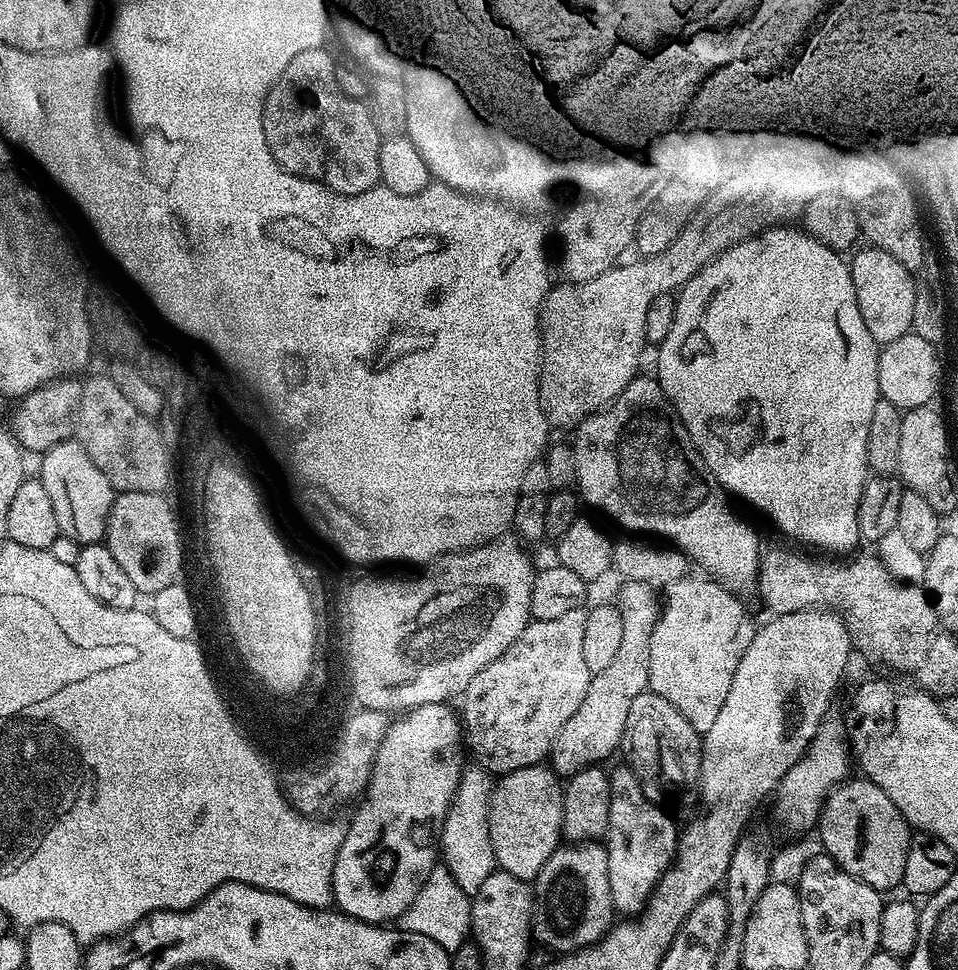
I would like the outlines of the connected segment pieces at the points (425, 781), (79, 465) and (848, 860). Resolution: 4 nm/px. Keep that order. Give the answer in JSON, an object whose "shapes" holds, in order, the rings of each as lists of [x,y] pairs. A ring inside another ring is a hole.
{"shapes":[[[[427,704],[413,708],[405,720],[389,727],[384,733],[372,775],[368,781],[364,805],[349,823],[332,875],[332,898],[343,915],[363,924],[384,926],[403,917],[404,911],[427,882],[438,864],[440,829],[456,793],[460,774],[466,767],[466,752],[462,747],[462,724],[448,704]]],[[[65,442],[49,453],[41,455],[40,472],[38,478],[46,488],[46,495],[50,498],[50,506],[54,506],[54,518],[58,518],[61,533],[70,537],[80,545],[99,544],[105,539],[108,530],[108,515],[112,509],[114,489],[112,483],[94,466],[94,462],[82,451],[79,443]]],[[[853,779],[828,797],[818,821],[818,833],[824,843],[823,851],[836,865],[849,872],[857,882],[884,894],[887,888],[895,884],[897,887],[903,881],[914,832],[898,806],[873,780],[859,779]]]]}

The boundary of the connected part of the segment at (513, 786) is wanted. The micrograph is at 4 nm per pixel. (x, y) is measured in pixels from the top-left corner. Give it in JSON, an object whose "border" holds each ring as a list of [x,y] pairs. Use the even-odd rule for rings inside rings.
{"border":[[[547,767],[512,772],[493,787],[488,815],[490,852],[497,865],[514,878],[535,881],[540,871],[557,855],[562,844],[563,826],[564,788],[556,773]]]}

